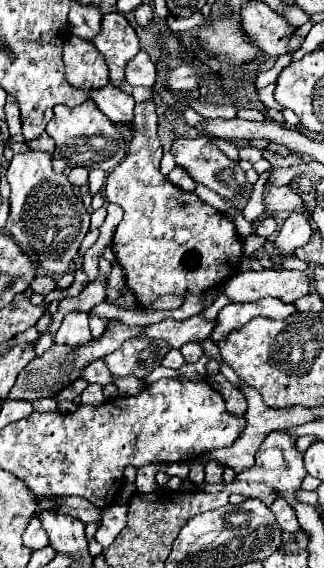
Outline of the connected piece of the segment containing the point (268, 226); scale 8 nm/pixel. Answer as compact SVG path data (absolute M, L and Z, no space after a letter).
M265 217L265 219L261 219L259 225L255 227L255 233L261 235L261 237L271 237L271 235L275 233L275 229L277 229L275 219L273 219L273 217Z

